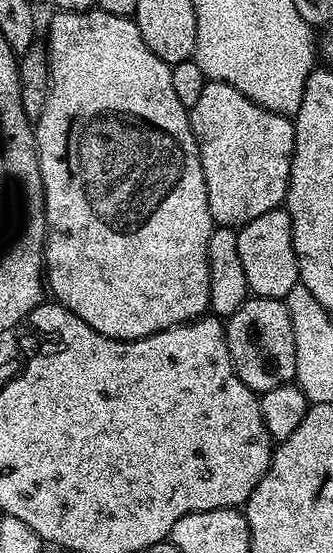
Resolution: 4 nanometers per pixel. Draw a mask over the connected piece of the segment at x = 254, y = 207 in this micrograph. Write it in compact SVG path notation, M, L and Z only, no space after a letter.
M205 82L202 97L189 110L188 120L200 146L202 173L206 181L206 197L210 205L213 224L239 229L254 217L277 210L288 198L290 165L294 153L294 133L296 124L287 115L279 115L250 101L234 85Z

